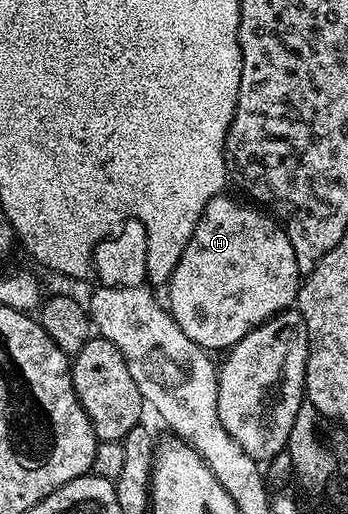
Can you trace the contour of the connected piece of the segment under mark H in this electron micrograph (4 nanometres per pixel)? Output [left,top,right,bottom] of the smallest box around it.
[167,195,299,351]

